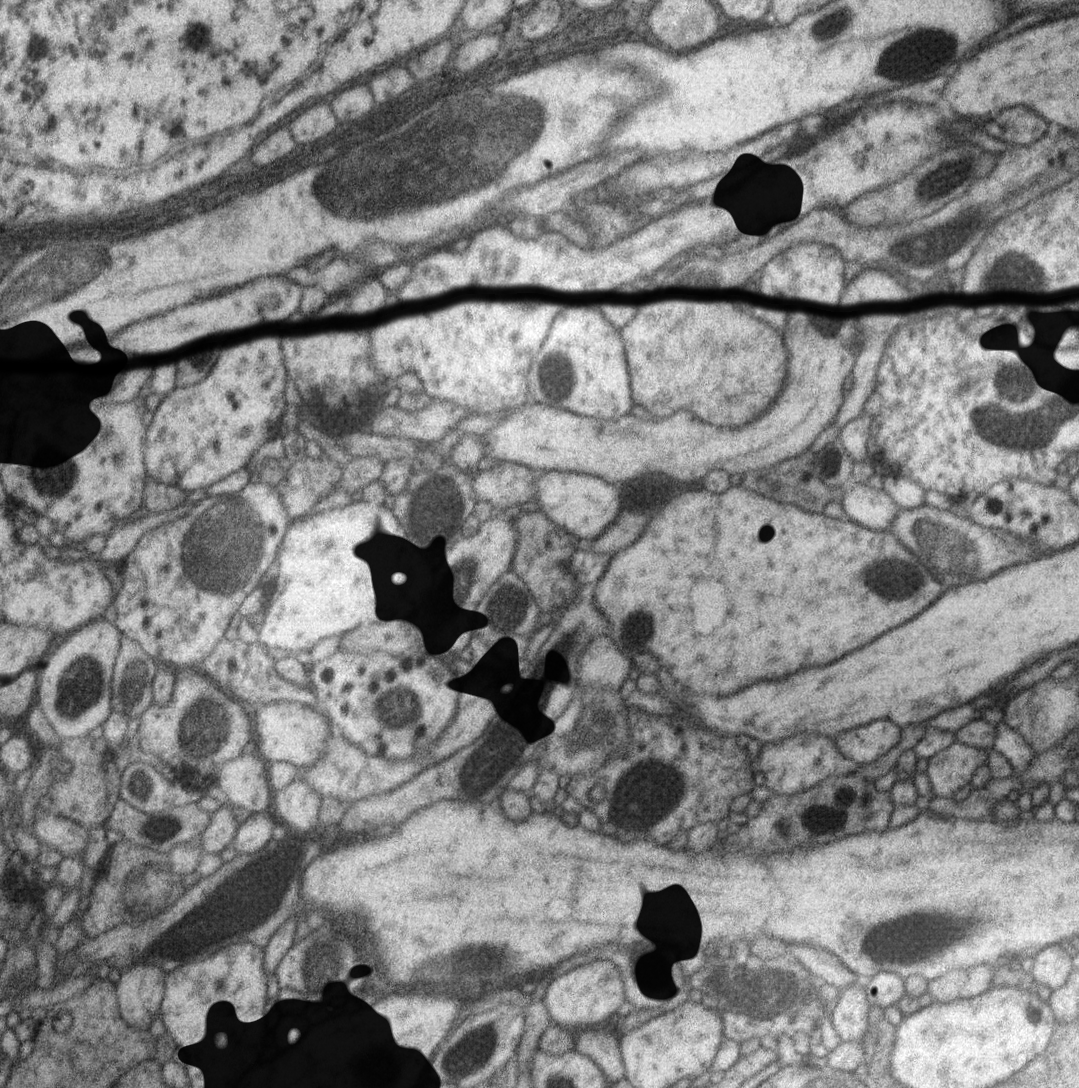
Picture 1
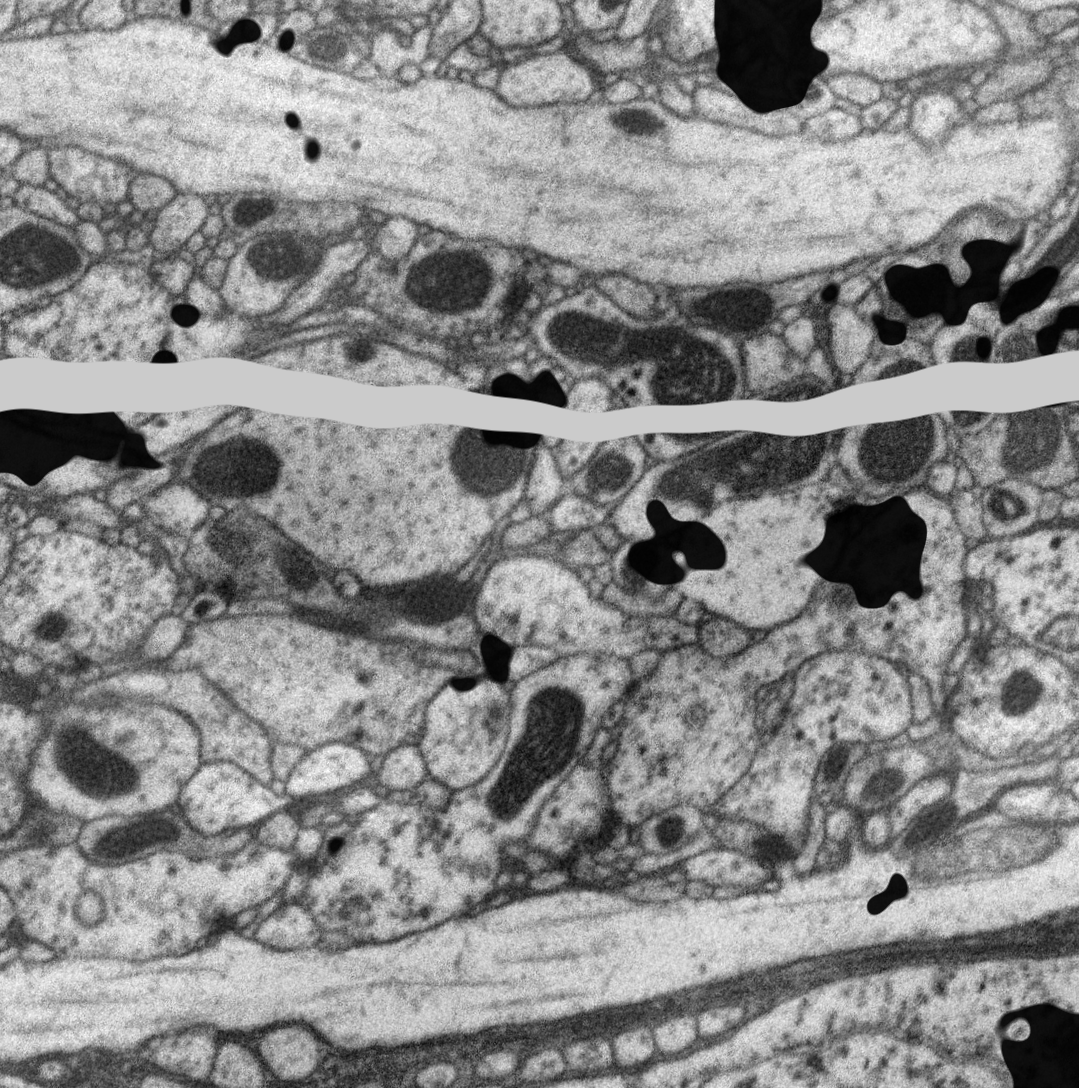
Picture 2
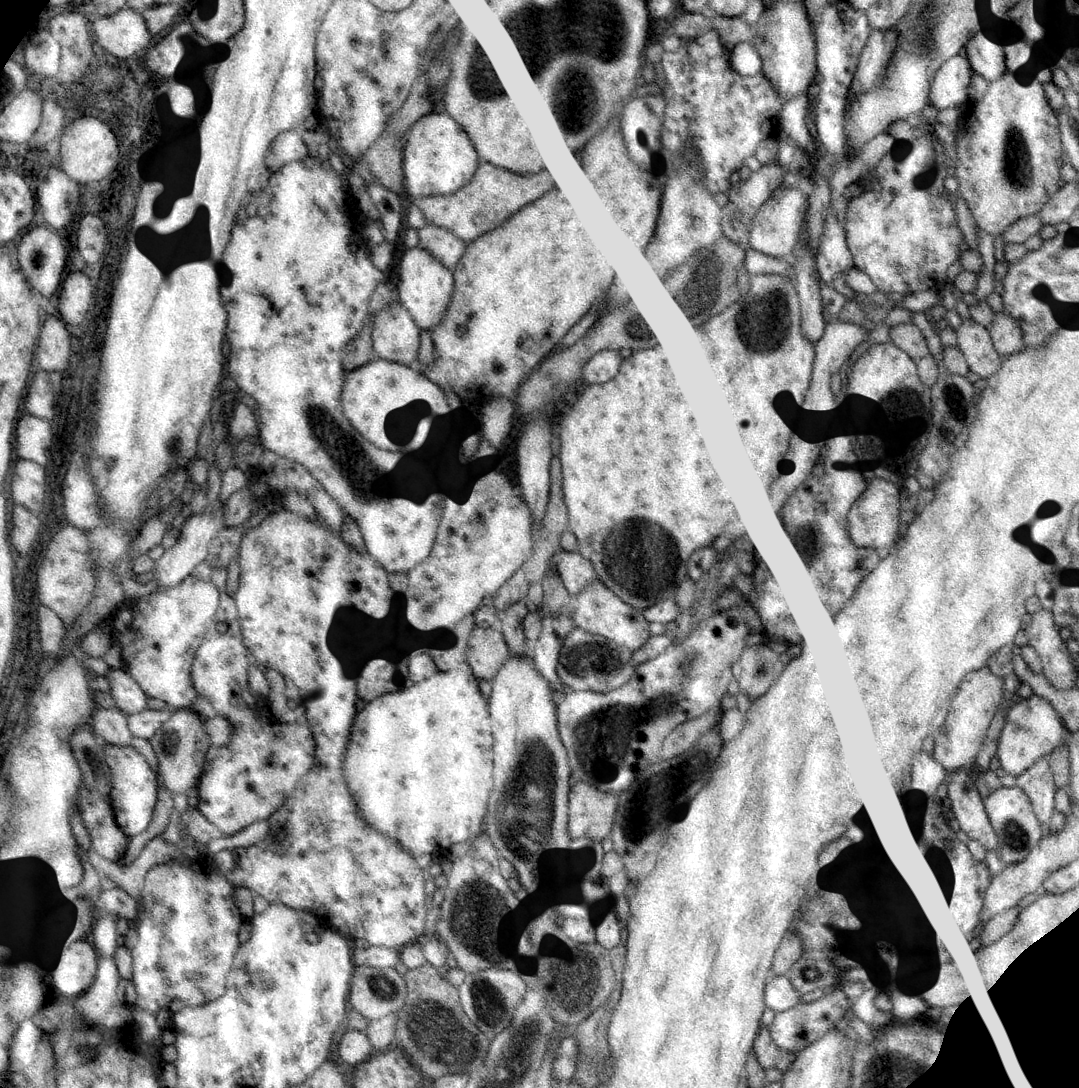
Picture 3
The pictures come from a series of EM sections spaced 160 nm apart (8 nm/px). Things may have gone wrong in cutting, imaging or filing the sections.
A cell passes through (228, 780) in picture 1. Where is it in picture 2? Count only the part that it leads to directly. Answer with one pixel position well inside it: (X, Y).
(848, 338)

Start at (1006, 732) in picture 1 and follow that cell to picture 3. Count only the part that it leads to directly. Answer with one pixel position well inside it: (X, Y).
(1059, 208)

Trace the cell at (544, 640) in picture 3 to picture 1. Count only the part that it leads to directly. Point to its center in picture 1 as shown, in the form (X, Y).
(586, 567)

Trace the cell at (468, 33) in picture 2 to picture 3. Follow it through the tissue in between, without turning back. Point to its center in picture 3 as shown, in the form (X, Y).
(1044, 633)

